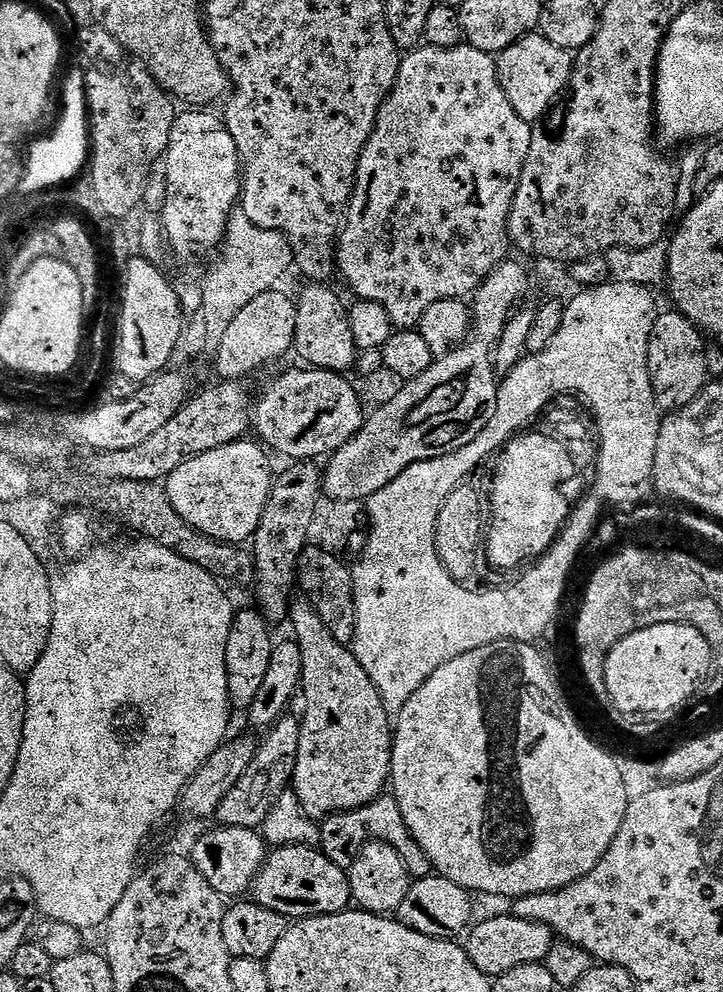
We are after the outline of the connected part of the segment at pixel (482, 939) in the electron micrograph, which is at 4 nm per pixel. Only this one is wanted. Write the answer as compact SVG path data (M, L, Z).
M515 914L494 916L475 924L465 931L462 947L474 966L487 976L500 975L514 963L543 963L554 945L554 933L548 925Z

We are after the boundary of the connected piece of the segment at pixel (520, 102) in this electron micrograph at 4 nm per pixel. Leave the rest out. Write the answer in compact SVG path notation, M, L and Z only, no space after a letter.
M529 34L498 53L496 73L502 90L506 90L506 98L510 98L510 106L514 106L516 113L524 120L536 122L551 106L552 99L560 91L561 95L567 89L573 63L573 57L563 48L554 45L542 35Z

